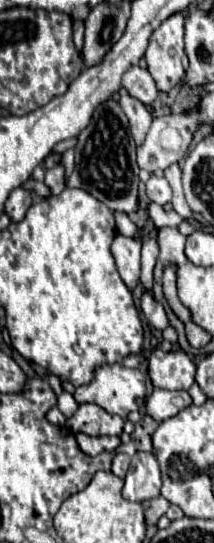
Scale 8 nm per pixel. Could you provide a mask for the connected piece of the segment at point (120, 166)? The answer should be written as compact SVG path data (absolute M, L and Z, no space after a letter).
M110 98L94 110L90 124L80 132L76 144L76 166L66 186L86 190L104 202L112 212L130 214L138 208L138 170L136 144L128 130L128 118L124 116L120 104Z

